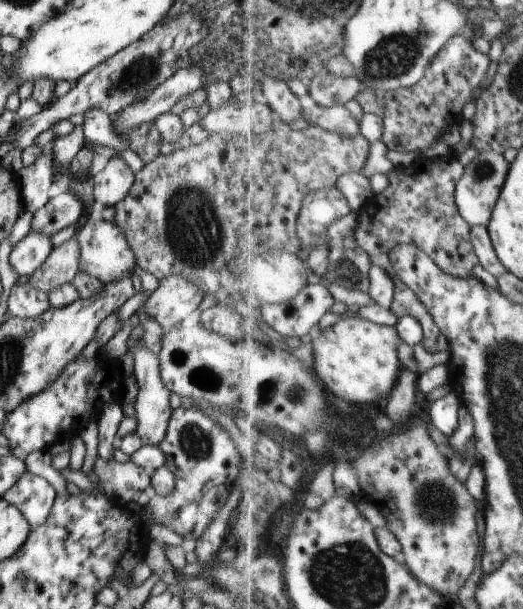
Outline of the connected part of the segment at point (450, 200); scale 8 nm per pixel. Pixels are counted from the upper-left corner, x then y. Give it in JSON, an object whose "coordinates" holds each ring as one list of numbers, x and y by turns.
{"coordinates":[[456,155,451,157,439,158,436,160,431,160,427,158,423,158,422,160,418,160,412,166,408,167,398,167,395,171,389,174,389,184,388,190,384,194,378,194,373,197,372,202,362,211,362,219,360,219,360,234,357,235,357,241,359,242,359,248,365,250,371,258,373,264,381,266,383,269,388,271,388,274,394,279,396,294,395,301,393,307,391,308,397,315,398,318,404,318,405,316,413,316,416,317,423,326,425,330,425,339,424,345,425,347,434,354,439,354,438,352,438,337,440,337,441,329,437,325,435,318,432,313,428,310,428,307,422,302,422,299,414,292,414,289,411,289,401,278,398,276,397,269,393,263,393,252,402,244,411,244,414,246,419,246,427,255,430,255,437,262,437,265,441,267,442,270,453,274,454,276,459,276,460,278,470,278,473,275,474,267,476,265,481,264,481,259,478,258,477,250,475,249,473,243,473,226,465,219,464,215,461,213,460,207,457,205,457,184,462,180,462,177,465,177,466,169,464,167,464,163,459,161]]}

